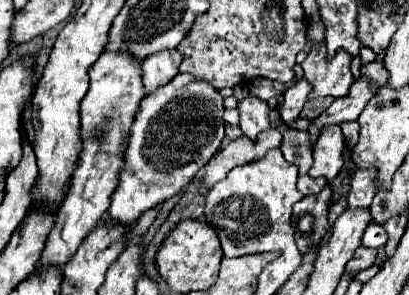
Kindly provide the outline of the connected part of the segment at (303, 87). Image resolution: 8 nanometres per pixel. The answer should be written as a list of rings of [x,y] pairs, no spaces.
[[[302,78],[296,86],[292,86],[290,90],[284,92],[284,104],[282,104],[282,112],[280,112],[284,122],[292,122],[300,116],[302,106],[308,100],[310,90],[312,90],[310,82],[306,82],[306,78]]]

